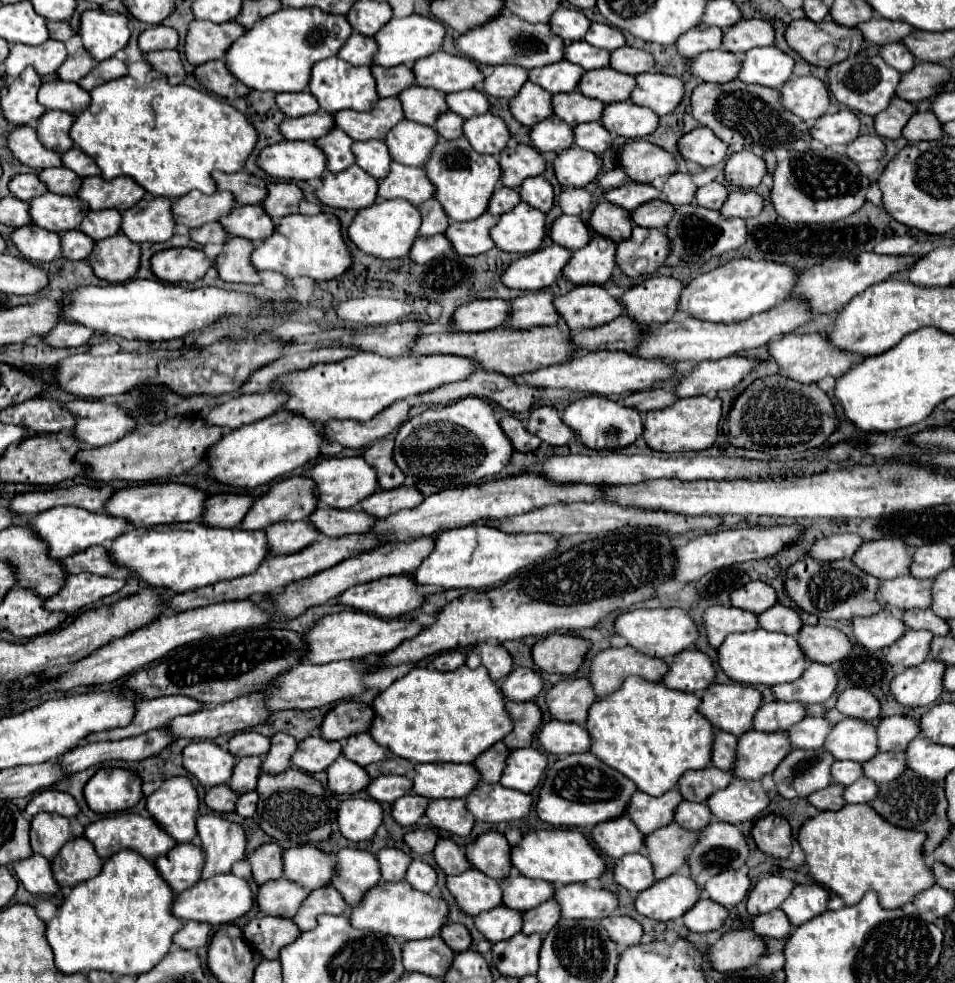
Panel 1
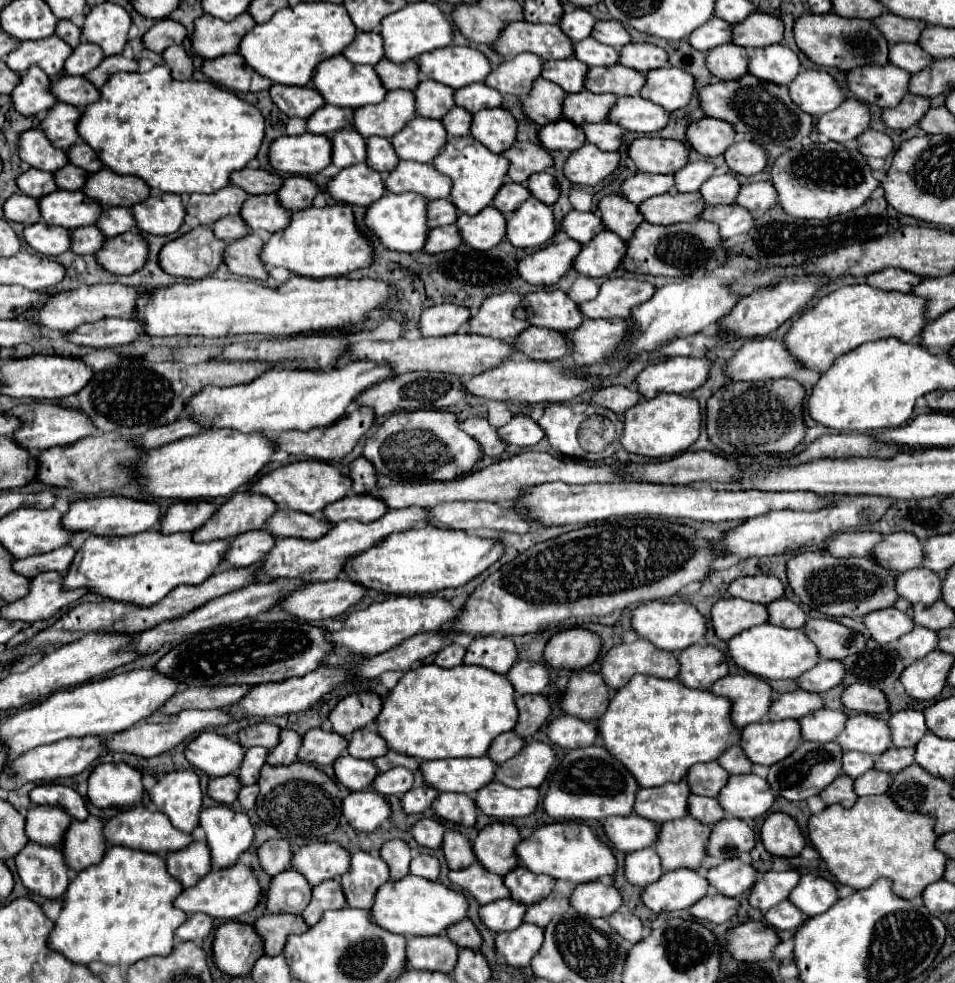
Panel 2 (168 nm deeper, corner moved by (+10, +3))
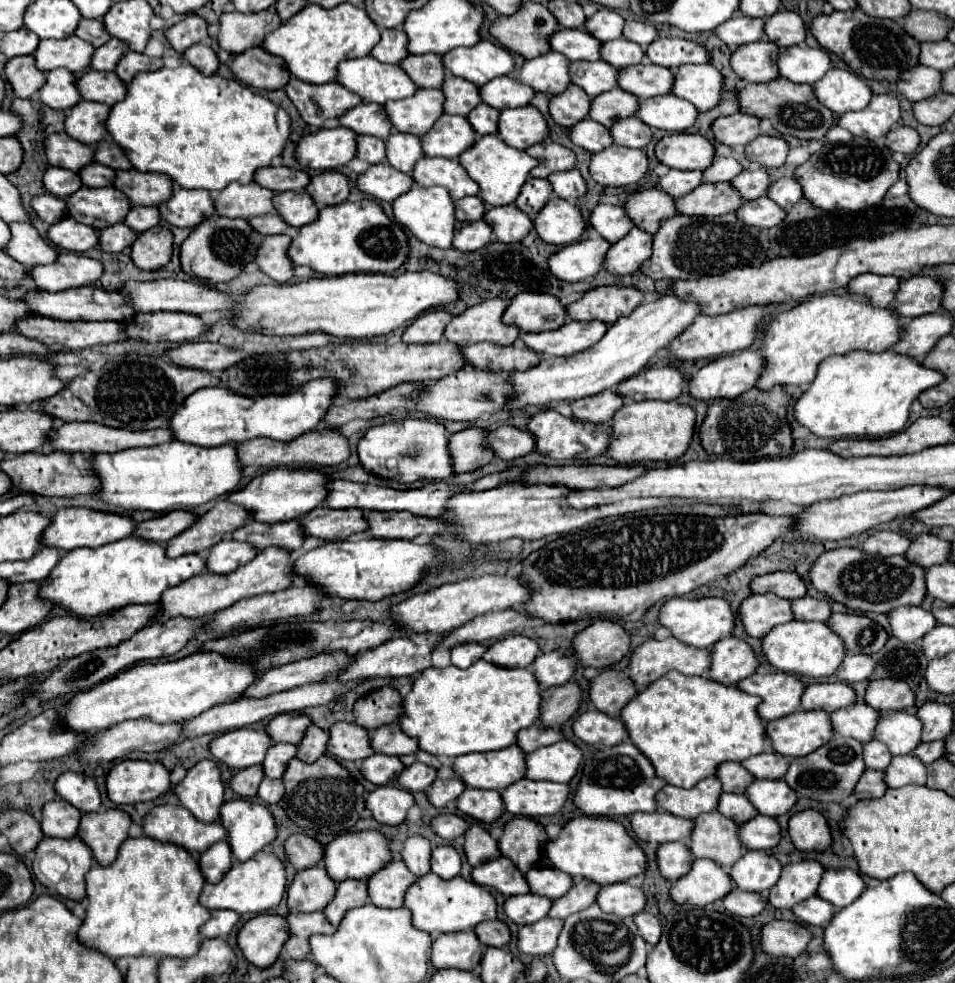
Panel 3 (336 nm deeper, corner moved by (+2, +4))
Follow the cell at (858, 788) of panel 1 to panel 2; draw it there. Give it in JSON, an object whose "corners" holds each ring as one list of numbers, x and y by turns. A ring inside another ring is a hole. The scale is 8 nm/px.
{"corners":[[868,771,854,779,854,793,862,795,882,795,890,785,890,775,882,771]]}

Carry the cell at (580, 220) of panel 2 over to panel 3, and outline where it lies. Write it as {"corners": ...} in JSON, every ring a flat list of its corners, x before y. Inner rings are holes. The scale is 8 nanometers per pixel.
{"corners":[[598,204,590,216,590,224,612,244,622,240,636,226,628,218,624,206,614,204]]}

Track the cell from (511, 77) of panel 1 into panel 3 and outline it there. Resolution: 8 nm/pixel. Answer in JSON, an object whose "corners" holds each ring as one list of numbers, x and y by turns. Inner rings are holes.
{"corners":[[548,52,538,58,526,60,520,68,518,80,530,84,536,92,556,96,570,86,570,62,560,52]]}

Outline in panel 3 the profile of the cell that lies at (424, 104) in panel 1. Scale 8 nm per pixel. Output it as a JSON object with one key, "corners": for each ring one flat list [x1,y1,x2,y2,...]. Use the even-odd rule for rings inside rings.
{"corners":[[452,74,446,76,442,90,446,92,446,114,468,116,470,110,482,102,480,88,476,84]]}

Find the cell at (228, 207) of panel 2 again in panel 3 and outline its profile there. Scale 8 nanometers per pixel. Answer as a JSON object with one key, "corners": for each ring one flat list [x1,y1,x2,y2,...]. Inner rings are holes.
{"corners":[[256,182,250,184,228,184,222,192,214,194,216,200,216,214,226,218,254,218,262,214,274,212,272,204,274,192,262,188]]}

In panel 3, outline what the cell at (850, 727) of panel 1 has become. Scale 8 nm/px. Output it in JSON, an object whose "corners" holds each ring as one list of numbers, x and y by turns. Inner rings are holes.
{"corners":[[898,710,880,718,876,738,882,740,892,754,910,754,922,736,922,720,916,714]]}

